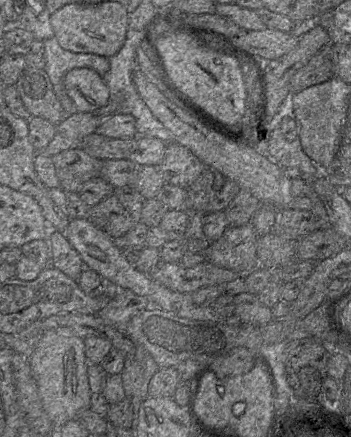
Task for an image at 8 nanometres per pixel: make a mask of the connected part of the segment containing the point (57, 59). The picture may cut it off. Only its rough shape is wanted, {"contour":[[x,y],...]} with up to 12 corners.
{"contour":[[56,37],[43,40],[47,72],[64,117],[78,112],[64,88],[74,68],[103,76],[109,57],[74,53]]}

